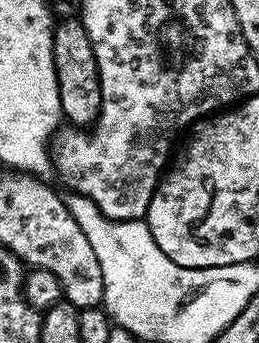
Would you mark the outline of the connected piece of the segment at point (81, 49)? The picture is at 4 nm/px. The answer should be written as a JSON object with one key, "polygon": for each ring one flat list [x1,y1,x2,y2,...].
{"polygon":[[78,18,67,19,54,28,53,58,55,59,55,75,59,87,59,103,64,120,73,127,92,126,101,110,99,67,94,58,90,37]]}

